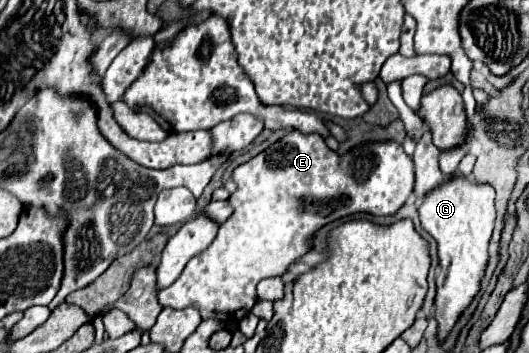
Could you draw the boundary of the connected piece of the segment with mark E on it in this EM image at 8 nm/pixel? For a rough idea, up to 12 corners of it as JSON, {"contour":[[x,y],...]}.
{"contour":[[288,131],[232,171],[232,215],[158,293],[250,313],[310,235],[414,191],[394,139]]}

